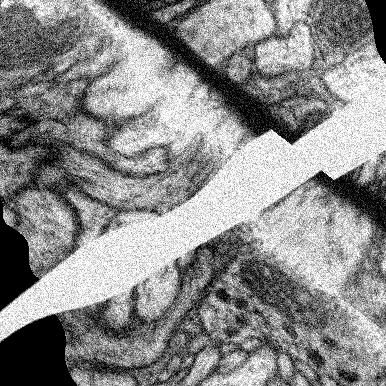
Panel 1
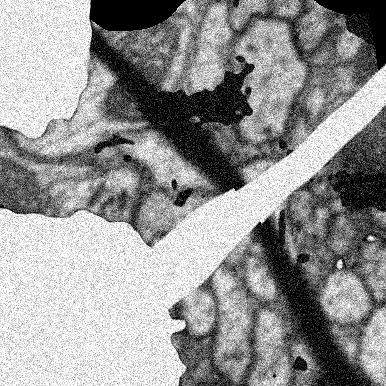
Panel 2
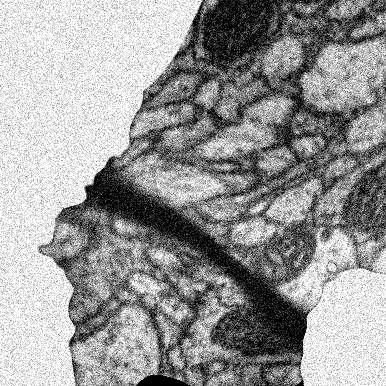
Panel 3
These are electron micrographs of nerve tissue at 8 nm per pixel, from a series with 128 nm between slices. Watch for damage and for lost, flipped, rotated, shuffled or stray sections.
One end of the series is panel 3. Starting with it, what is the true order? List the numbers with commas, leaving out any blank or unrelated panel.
3, 2, 1

